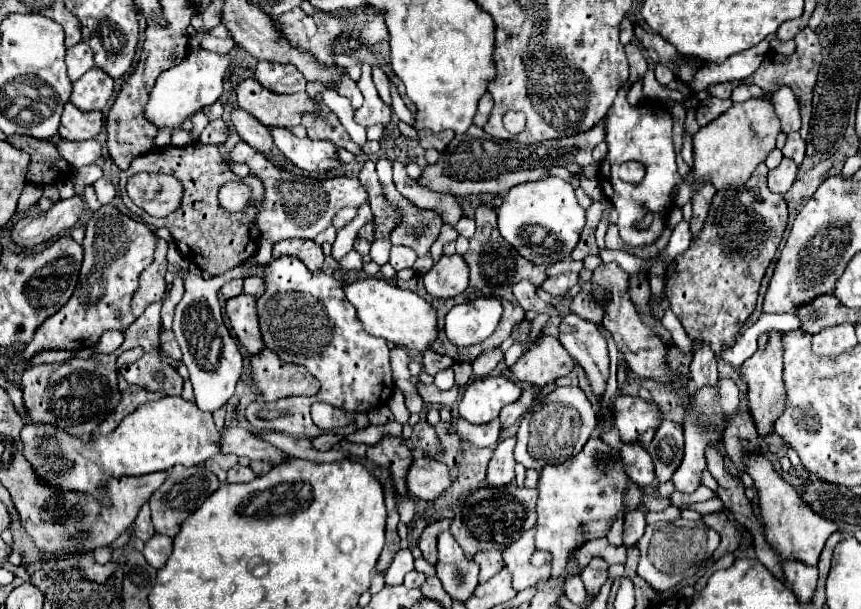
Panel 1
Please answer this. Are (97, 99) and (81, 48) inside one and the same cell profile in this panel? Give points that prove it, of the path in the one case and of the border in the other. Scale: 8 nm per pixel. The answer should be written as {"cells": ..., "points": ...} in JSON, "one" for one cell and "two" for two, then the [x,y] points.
{"cells":"two","points":[[73,82],[80,79],[80,77],[82,77],[82,75],[84,75],[86,71],[93,69],[95,66]]}

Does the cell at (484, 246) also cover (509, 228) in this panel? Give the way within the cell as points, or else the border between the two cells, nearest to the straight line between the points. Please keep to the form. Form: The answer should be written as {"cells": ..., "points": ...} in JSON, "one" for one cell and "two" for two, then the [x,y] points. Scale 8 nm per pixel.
{"cells":"two","points":[[495,208],[500,235],[526,261],[537,266],[546,266],[547,268]]}

